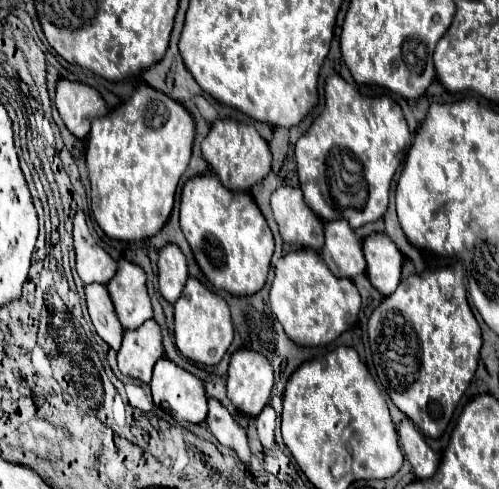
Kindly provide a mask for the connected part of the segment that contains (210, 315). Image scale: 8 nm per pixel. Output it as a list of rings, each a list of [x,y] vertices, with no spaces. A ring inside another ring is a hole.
[[[188,277],[182,295],[174,303],[174,341],[178,351],[196,363],[218,365],[232,343],[232,335],[234,327],[228,303],[222,297],[214,295],[210,289],[206,289],[196,277]]]

